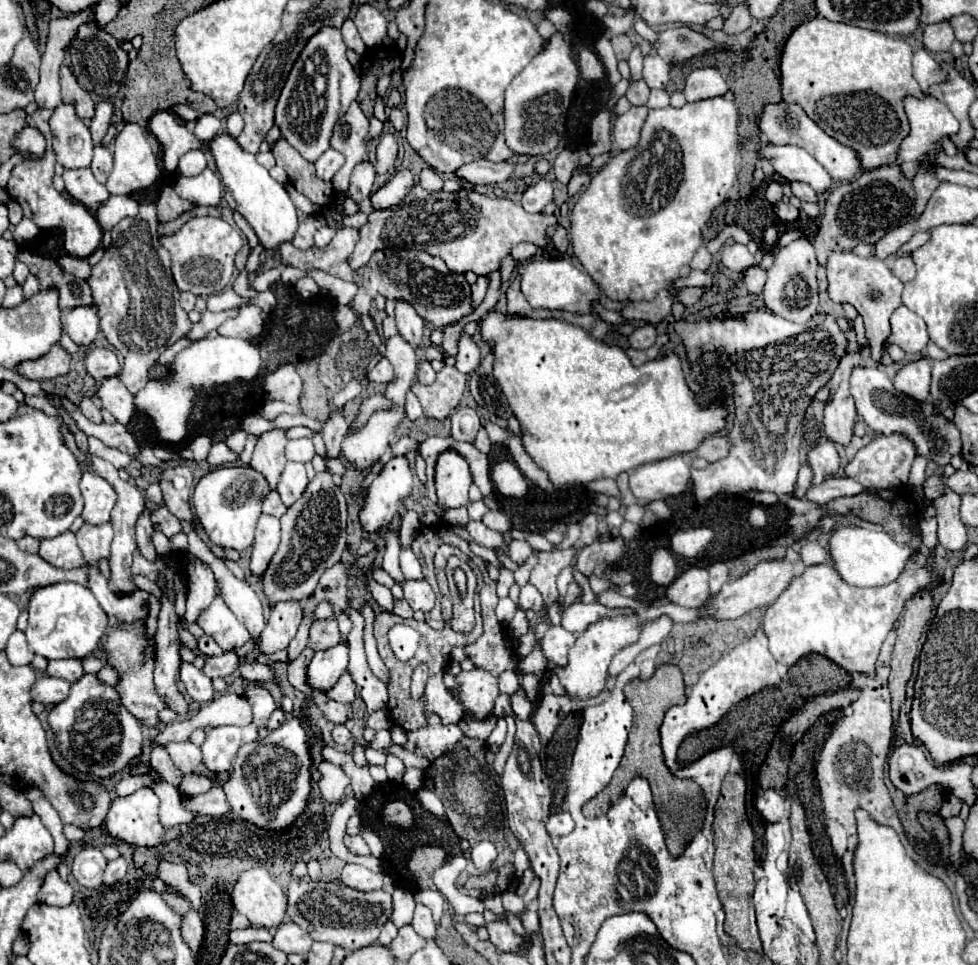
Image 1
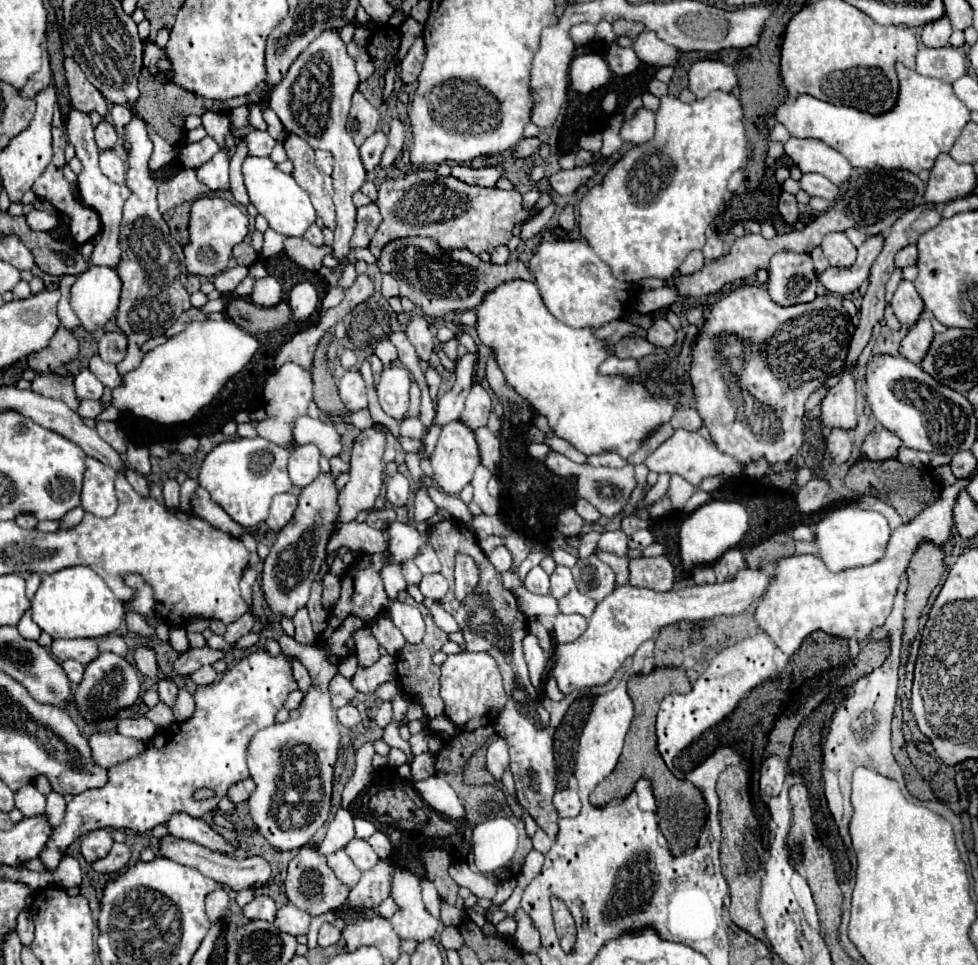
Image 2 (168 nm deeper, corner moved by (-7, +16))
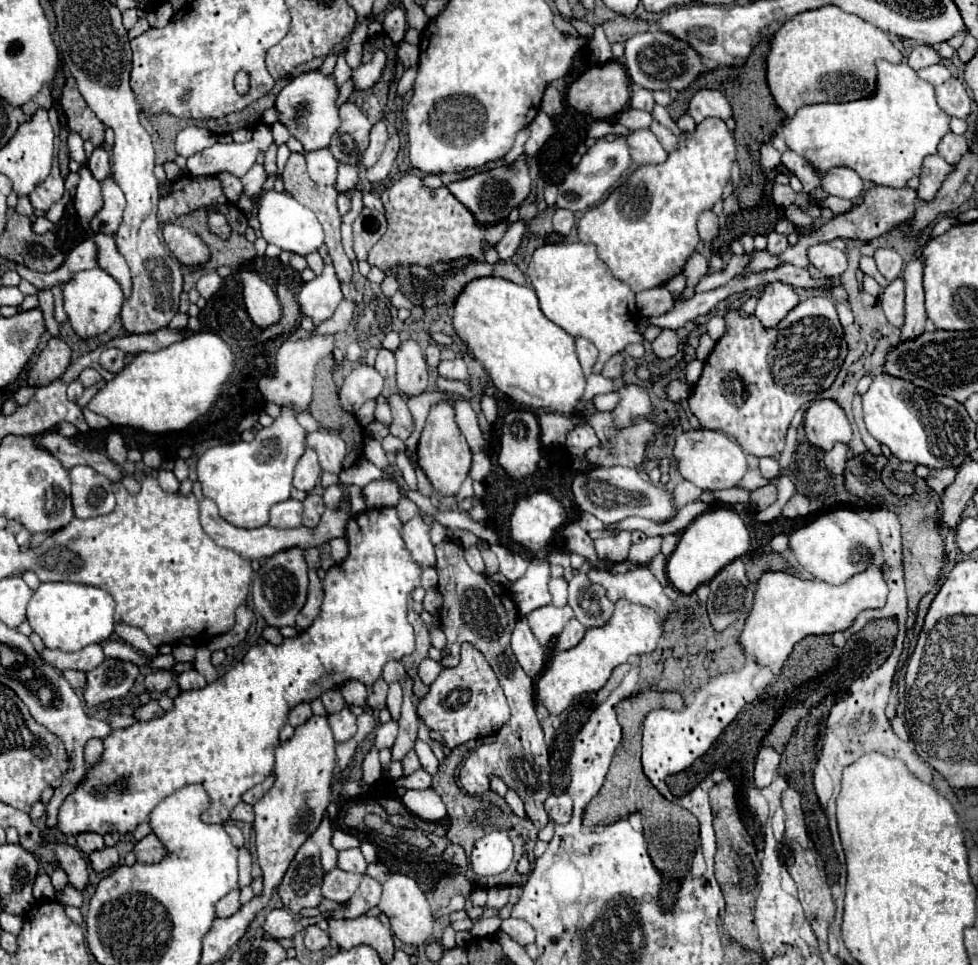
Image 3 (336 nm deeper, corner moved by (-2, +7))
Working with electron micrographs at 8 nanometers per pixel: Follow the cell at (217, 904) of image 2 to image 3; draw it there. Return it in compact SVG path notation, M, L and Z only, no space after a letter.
M235 889L235 891L231 891L231 893L227 893L221 901L217 901L217 905L215 905L215 913L217 913L217 917L231 917L233 913L237 913L239 911L239 889Z

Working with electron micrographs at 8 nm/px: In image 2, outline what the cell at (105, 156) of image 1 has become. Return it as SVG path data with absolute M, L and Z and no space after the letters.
M108 150L108 152L100 154L100 168L112 182L124 184L126 164L124 164L124 160L120 160L120 156L116 156L114 150Z

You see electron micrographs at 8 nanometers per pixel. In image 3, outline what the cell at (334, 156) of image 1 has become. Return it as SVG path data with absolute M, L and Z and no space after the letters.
M329 149L305 153L305 157L307 157L309 177L317 185L335 185L335 179L337 179L337 161L335 161L335 157L331 155Z

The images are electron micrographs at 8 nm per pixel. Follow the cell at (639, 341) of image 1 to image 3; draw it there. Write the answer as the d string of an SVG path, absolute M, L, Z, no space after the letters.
M663 329L663 331L659 333L659 337L651 343L651 349L653 349L653 353L655 353L659 359L671 359L671 357L675 357L677 351L679 351L677 345L679 345L679 341L677 341L675 331Z

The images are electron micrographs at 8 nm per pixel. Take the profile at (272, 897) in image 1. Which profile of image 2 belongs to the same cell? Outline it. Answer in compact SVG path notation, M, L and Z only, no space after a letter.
M172 834L160 838L160 854L168 860L174 860L178 864L184 864L184 866L192 866L192 868L198 868L204 876L232 888L232 890L242 890L242 888L254 888L256 884L268 884L270 882L270 864L268 860L264 860L262 856L248 856L244 860L238 860L238 858L228 858L224 854L218 854L218 852L212 852L200 844L194 844L194 842L186 842L186 840L180 840Z

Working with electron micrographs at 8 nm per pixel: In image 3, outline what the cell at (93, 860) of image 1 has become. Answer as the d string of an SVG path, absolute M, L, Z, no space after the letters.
M81 833L81 835L77 835L77 847L85 855L91 855L93 851L105 849L105 843L103 843L103 837L97 833Z

